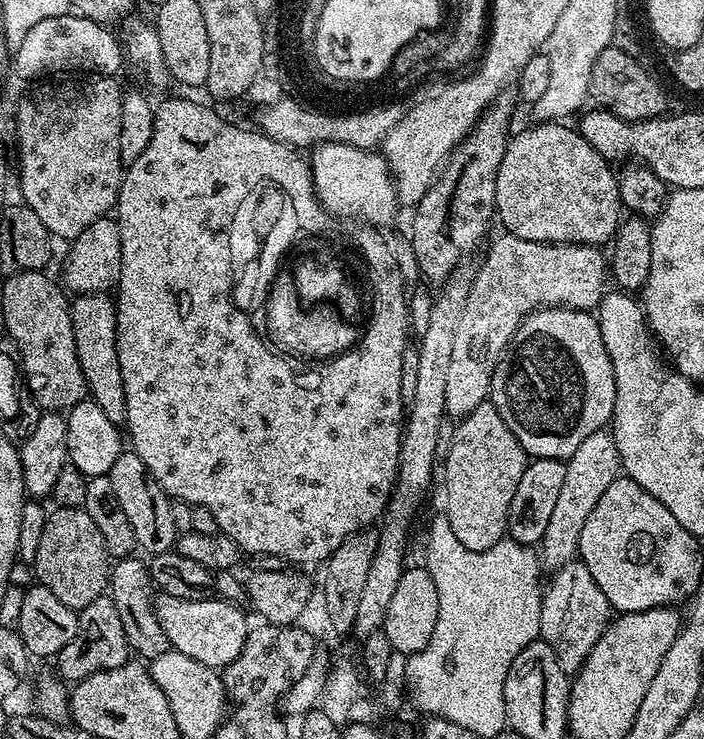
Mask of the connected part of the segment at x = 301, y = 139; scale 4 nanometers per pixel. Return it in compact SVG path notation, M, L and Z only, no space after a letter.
M271 101L258 116L257 127L264 135L274 138L283 144L288 144L297 149L313 148L317 144L346 144L358 149L373 151L385 140L386 135L394 130L394 126L401 120L404 110L394 104L384 104L366 110L354 110L349 118L328 118L322 114L314 114L308 110L298 108L292 102Z

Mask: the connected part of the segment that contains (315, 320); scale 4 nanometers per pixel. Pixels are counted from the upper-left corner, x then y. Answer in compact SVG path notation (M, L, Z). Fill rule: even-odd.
M293 271L277 272L272 280L264 307L264 332L271 345L316 362L331 359L355 345L358 330L356 332L354 328L356 326L353 323L337 317L334 317L335 319L328 316L323 317L314 312L316 311L308 309L299 299ZM284 324L286 324L286 330L284 330Z

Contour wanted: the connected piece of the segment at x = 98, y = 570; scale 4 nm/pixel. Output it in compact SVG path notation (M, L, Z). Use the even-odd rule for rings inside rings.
M56 508L47 513L42 526L42 539L36 556L30 562L36 567L35 579L51 590L65 606L77 610L90 606L94 598L110 588L110 557L98 526L83 508Z

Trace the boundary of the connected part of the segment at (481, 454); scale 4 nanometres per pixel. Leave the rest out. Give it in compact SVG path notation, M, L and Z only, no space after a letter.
M491 402L479 404L457 423L450 454L442 463L442 515L450 522L454 538L458 538L466 550L490 550L490 546L505 539L510 502L514 502L514 490L518 490L518 482L522 482L522 474L529 462L522 442L510 434L510 426L502 422L502 414L498 414Z

